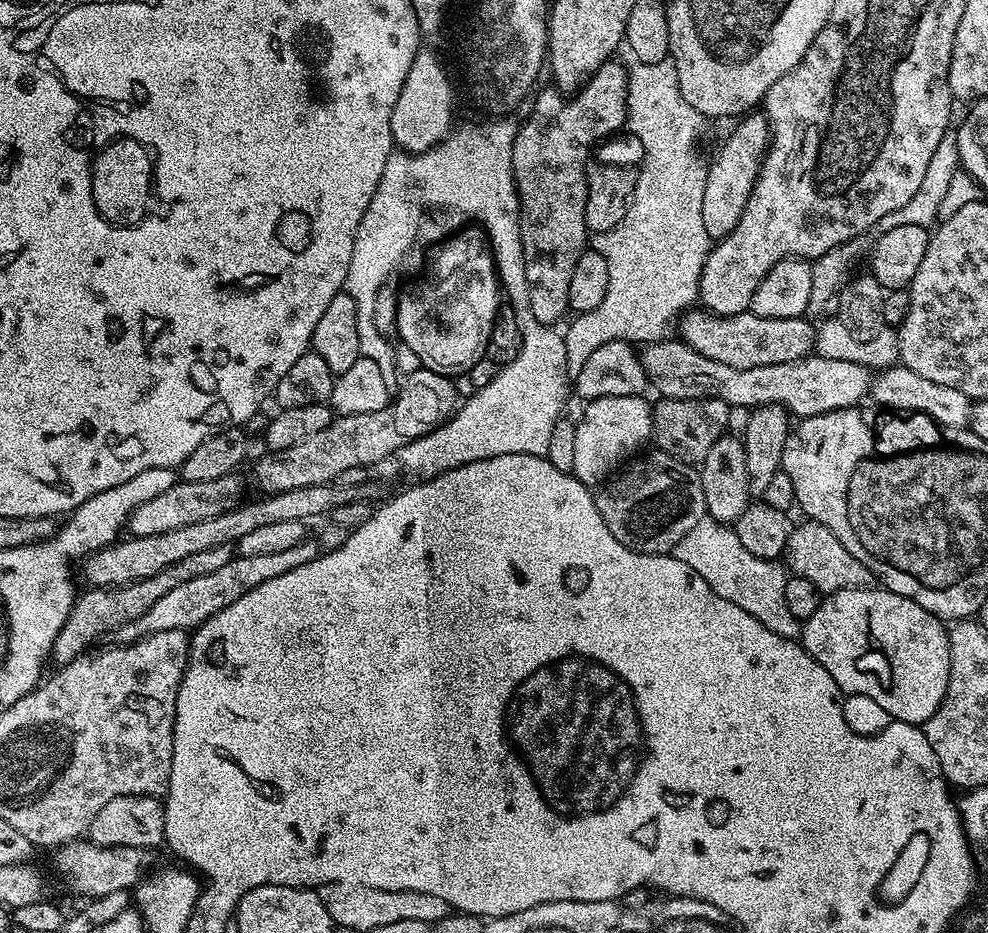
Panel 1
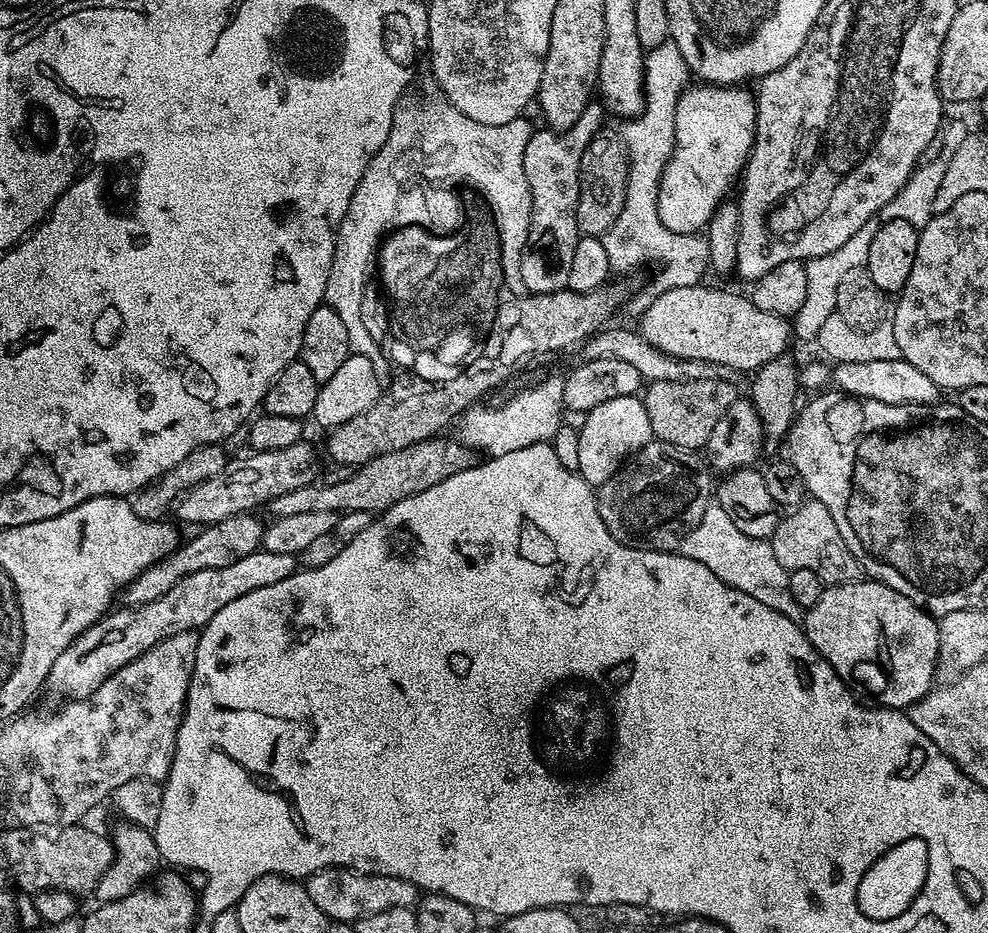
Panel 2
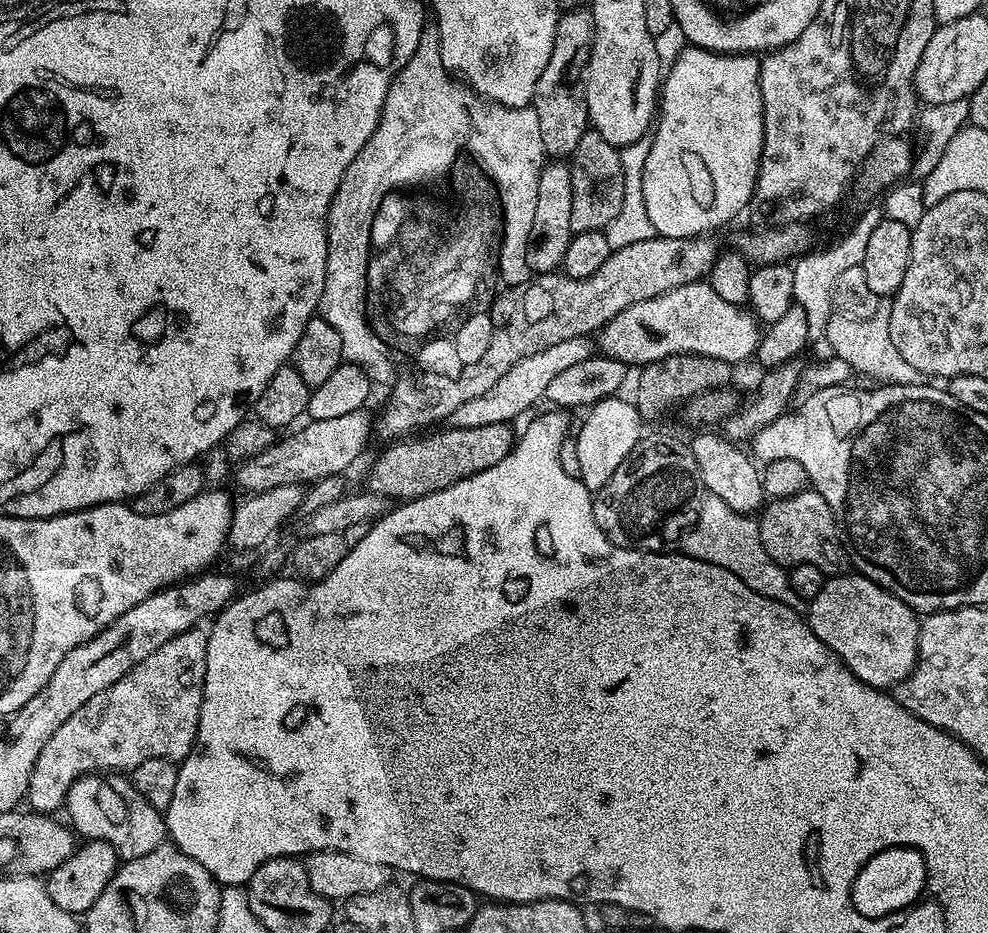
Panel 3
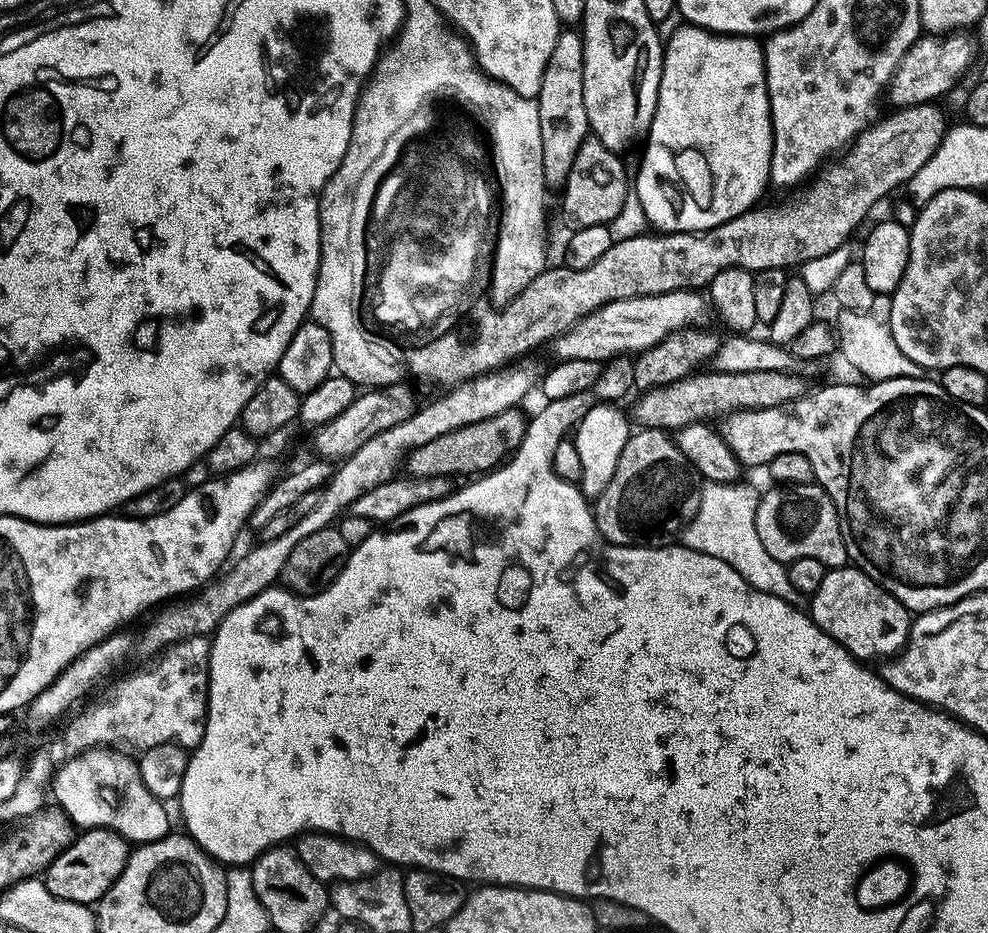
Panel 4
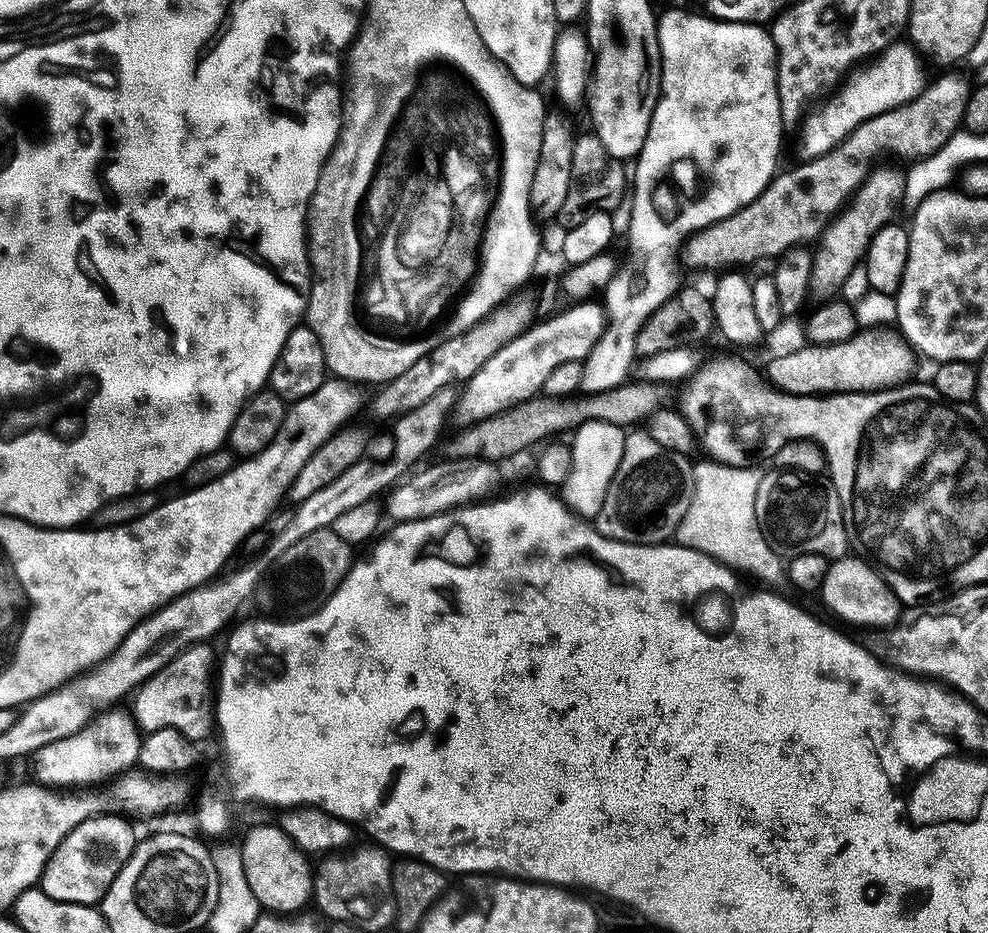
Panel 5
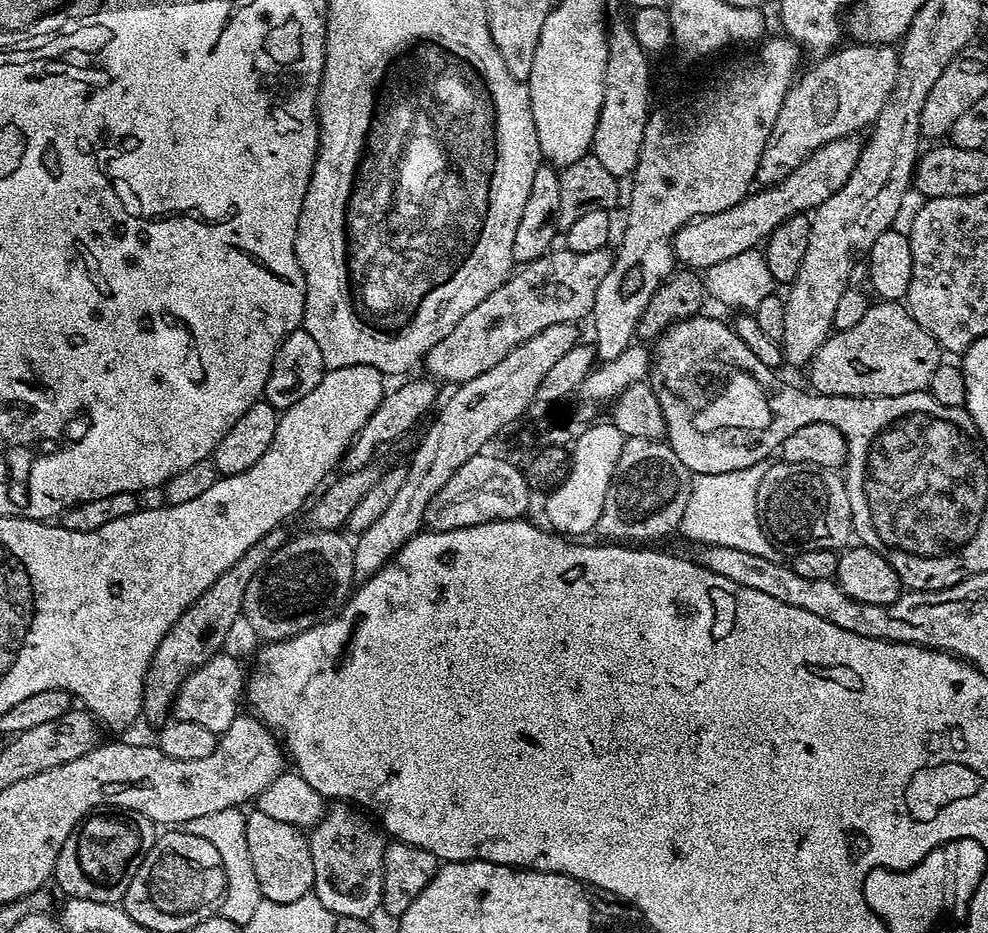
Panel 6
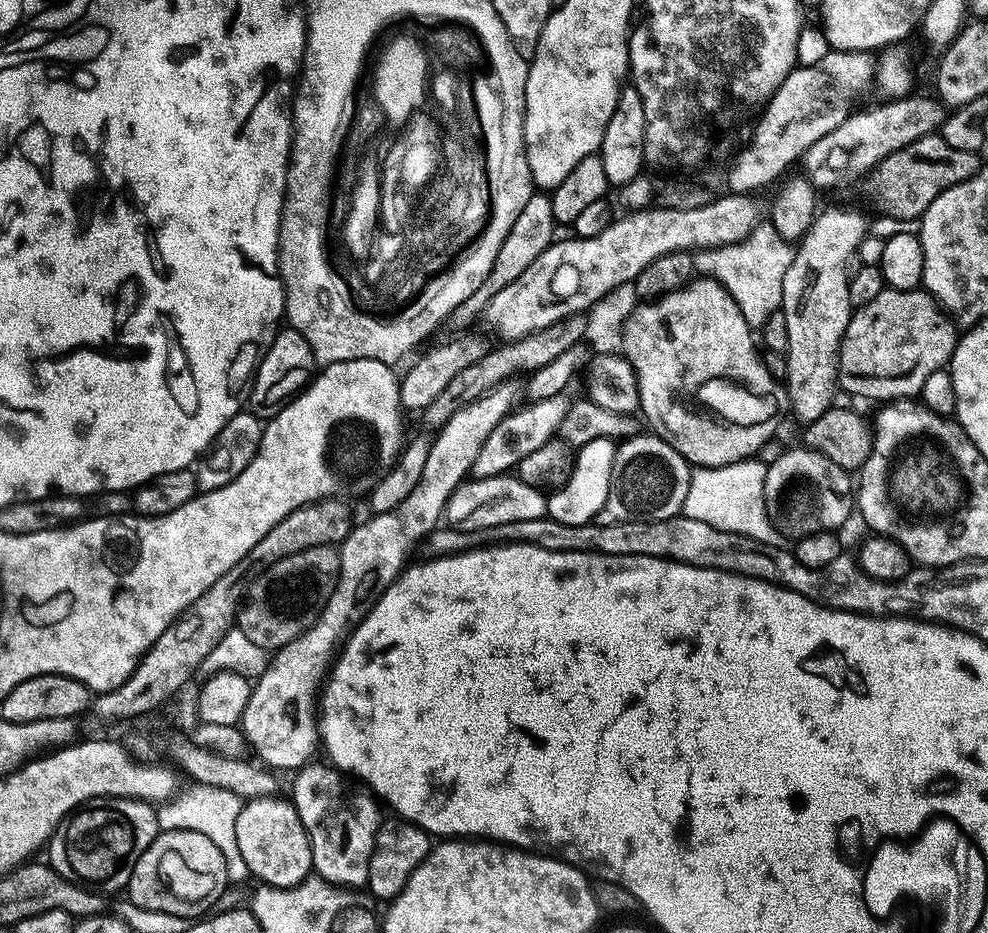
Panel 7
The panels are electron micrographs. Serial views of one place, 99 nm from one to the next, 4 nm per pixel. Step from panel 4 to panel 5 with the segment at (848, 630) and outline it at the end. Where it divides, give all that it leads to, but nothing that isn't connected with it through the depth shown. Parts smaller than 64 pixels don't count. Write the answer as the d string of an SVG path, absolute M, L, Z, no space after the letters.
M859 554L840 556L829 563L818 596L819 599L824 599L825 604L840 619L852 624L862 624L862 628L866 630L882 630L895 625L902 615L902 605L894 590L890 590L883 576Z

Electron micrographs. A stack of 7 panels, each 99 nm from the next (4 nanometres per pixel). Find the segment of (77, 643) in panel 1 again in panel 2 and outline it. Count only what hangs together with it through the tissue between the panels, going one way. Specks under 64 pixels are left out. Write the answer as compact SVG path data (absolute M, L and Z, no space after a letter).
M251 512L234 514L230 518L222 518L222 522L201 527L197 536L192 536L188 541L177 543L176 548L168 556L164 556L154 566L147 568L138 578L134 578L123 589L122 600L125 605L145 604L152 602L154 598L160 598L166 594L166 590L172 589L182 578L190 574L198 574L198 570L218 570L221 566L231 566L233 562L239 562L246 558L246 554L254 554L261 551L264 543L265 521L259 520L259 515Z

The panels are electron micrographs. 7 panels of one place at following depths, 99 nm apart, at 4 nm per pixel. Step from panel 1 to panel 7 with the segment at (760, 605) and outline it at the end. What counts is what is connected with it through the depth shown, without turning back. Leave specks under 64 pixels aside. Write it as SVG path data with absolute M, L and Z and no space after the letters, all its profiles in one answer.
M759 458L739 460L730 466L717 468L692 468L690 490L686 490L686 502L682 515L706 522L718 530L742 534L770 546L785 547L786 538L770 522L764 501L764 483L768 465Z

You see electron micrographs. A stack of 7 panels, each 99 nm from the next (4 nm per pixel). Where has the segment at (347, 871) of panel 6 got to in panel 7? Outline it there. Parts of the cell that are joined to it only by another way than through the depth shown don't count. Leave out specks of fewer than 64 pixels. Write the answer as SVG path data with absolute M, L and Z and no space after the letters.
M309 762L295 773L296 781L293 782L292 793L290 793L292 805L298 810L298 818L302 818L302 826L310 838L312 867L315 875L324 879L326 883L337 885L344 890L363 889L368 883L370 858L382 823L381 805L371 791L357 786L345 773L327 763L316 763Z

